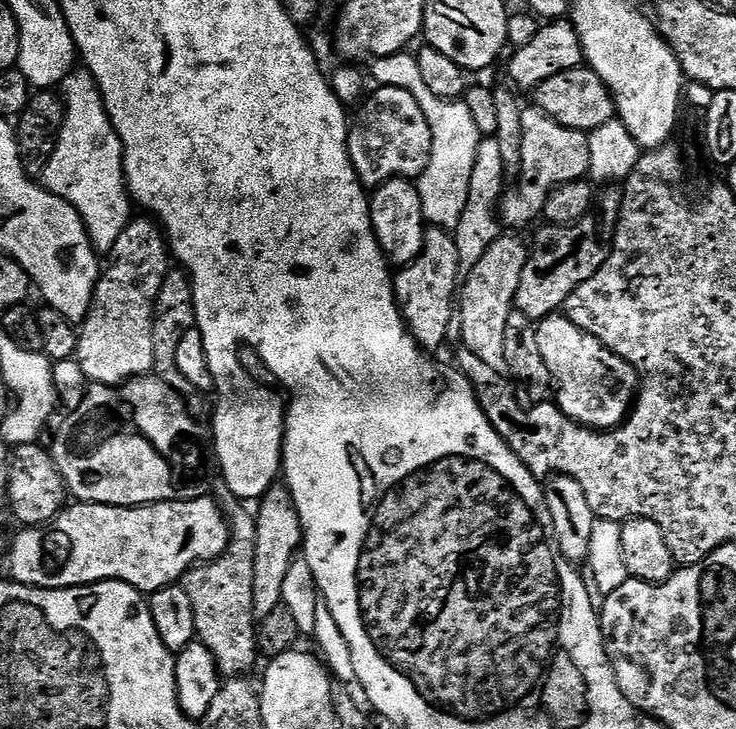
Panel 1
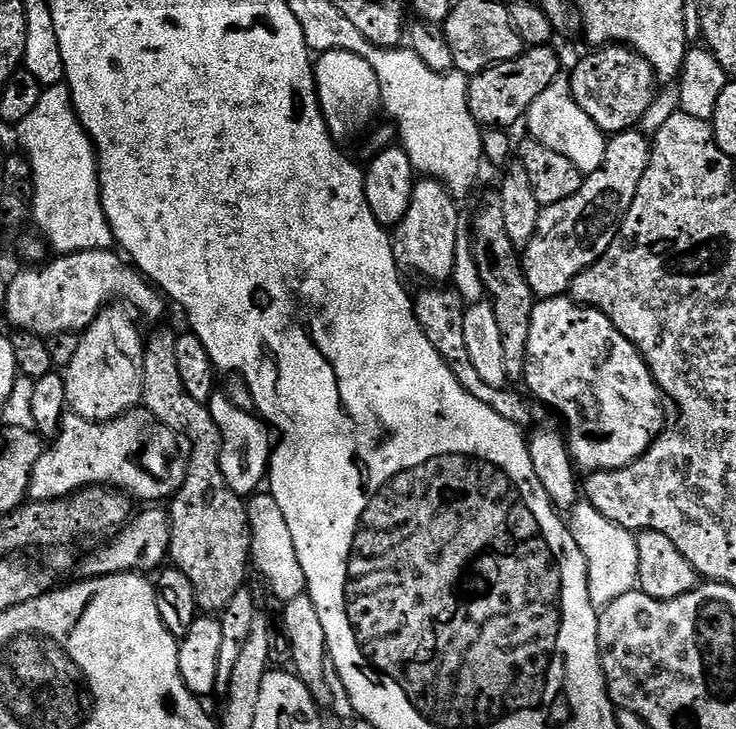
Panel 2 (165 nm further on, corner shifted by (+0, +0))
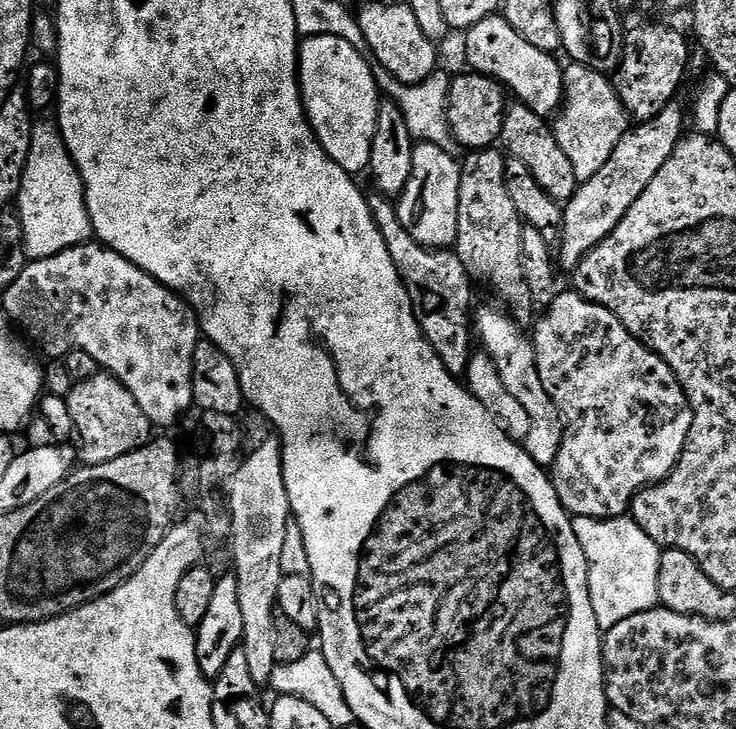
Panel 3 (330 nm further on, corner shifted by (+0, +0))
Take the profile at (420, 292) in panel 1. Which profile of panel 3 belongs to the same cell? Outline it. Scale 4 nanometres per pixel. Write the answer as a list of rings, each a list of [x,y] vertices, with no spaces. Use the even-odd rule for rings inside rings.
[[[417,143],[414,147],[414,166],[410,170],[410,182],[398,198],[396,213],[406,230],[427,248],[451,249],[458,234],[458,186],[460,164],[446,148],[433,144]]]

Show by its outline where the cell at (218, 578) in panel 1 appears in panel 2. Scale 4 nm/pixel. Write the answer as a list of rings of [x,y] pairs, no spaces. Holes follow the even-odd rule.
[[[156,332],[148,336],[144,349],[144,397],[143,407],[147,408],[154,418],[158,418],[178,436],[184,436],[192,443],[192,457],[188,463],[188,476],[170,501],[170,523],[172,525],[172,547],[170,560],[175,567],[190,578],[190,586],[194,586],[194,594],[199,611],[204,614],[220,614],[227,608],[230,598],[245,587],[244,579],[250,571],[252,555],[251,524],[248,521],[248,505],[241,496],[227,484],[226,475],[222,472],[220,455],[224,440],[214,418],[209,412],[208,404],[199,404],[190,398],[186,386],[182,384],[181,372],[178,371],[178,361],[174,355],[177,333]]]

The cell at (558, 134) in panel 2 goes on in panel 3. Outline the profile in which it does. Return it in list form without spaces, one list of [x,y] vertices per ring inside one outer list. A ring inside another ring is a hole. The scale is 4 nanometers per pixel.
[[[569,63],[564,68],[564,103],[554,120],[558,146],[570,158],[574,174],[580,181],[594,178],[614,154],[614,146],[630,127],[630,117],[616,92],[615,83],[605,73],[585,65]]]

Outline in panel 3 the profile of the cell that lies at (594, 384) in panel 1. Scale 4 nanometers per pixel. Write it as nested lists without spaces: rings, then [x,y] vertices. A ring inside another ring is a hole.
[[[575,290],[561,291],[560,296],[554,298],[552,305],[543,309],[541,316],[544,317],[541,320],[539,317],[534,324],[536,333],[533,331],[530,336],[532,345],[536,348],[538,378],[542,378],[542,386],[546,386],[546,394],[550,394],[550,398],[560,409],[563,419],[567,421],[564,425],[564,441],[558,450],[558,458],[550,469],[550,479],[556,488],[562,506],[572,516],[585,516],[595,520],[615,520],[616,517],[623,516],[629,511],[632,499],[643,488],[648,488],[658,481],[666,479],[674,470],[676,463],[680,461],[680,455],[688,441],[692,424],[692,408],[688,404],[688,396],[685,394],[683,386],[678,382],[674,370],[670,370],[668,363],[659,354],[652,351],[645,341],[634,338],[634,334],[630,334],[630,330],[626,330],[626,326],[622,326],[622,322],[618,322],[618,318],[613,312],[598,306],[593,300],[587,300],[579,292]]]

